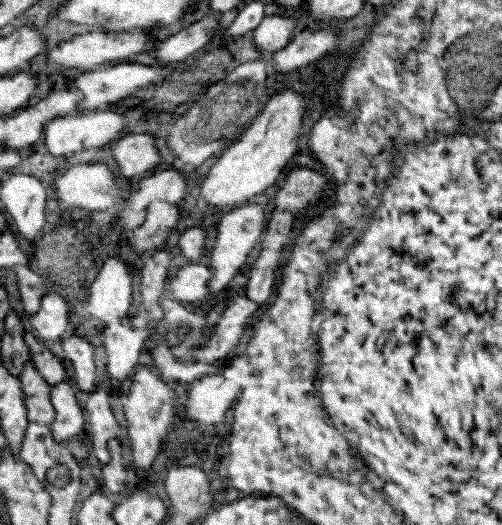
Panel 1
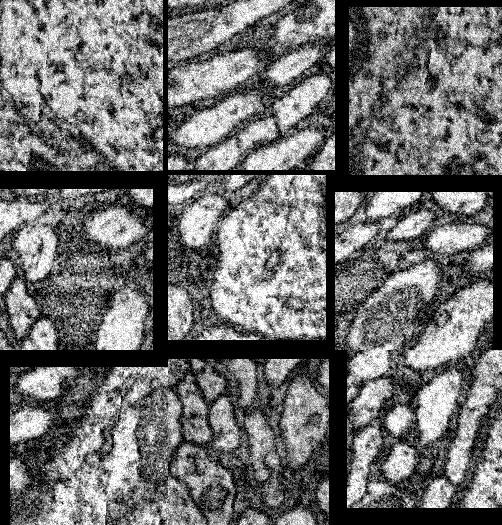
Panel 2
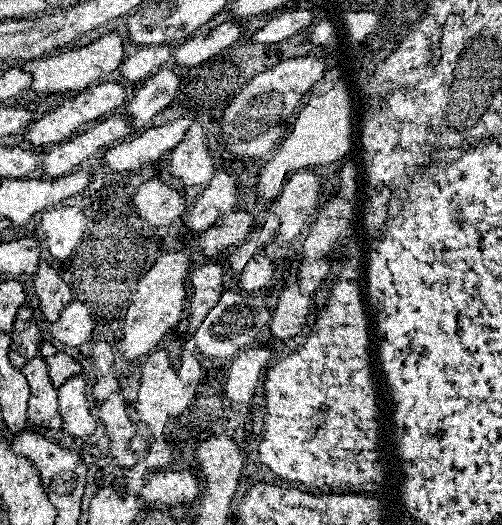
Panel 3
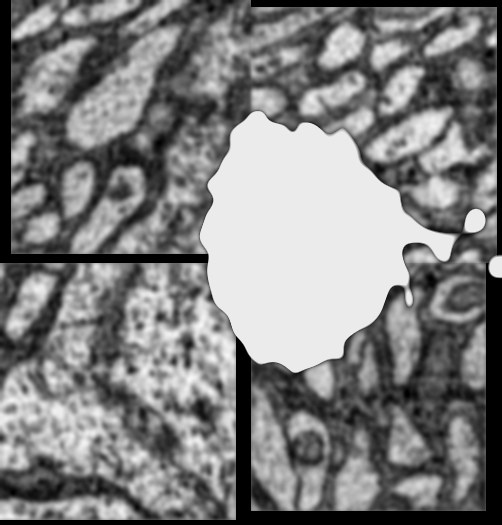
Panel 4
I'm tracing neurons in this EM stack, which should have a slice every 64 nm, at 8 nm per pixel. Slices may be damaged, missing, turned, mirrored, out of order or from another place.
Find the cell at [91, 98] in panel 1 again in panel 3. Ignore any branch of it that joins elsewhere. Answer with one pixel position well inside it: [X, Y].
[157, 93]

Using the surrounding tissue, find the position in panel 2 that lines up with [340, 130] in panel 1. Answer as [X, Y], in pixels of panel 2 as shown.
[26, 515]

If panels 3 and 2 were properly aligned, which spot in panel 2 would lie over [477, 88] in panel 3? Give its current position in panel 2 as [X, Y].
[164, 451]

